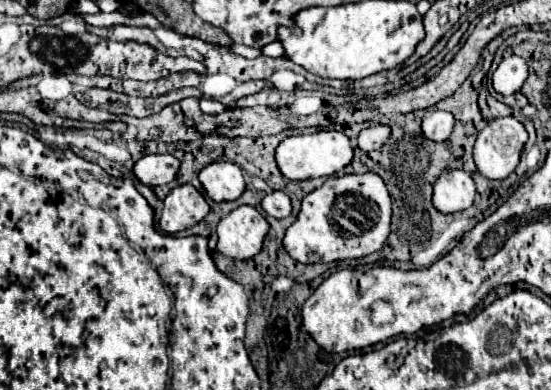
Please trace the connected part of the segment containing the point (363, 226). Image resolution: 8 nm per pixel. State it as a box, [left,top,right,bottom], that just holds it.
[284,175,392,263]

